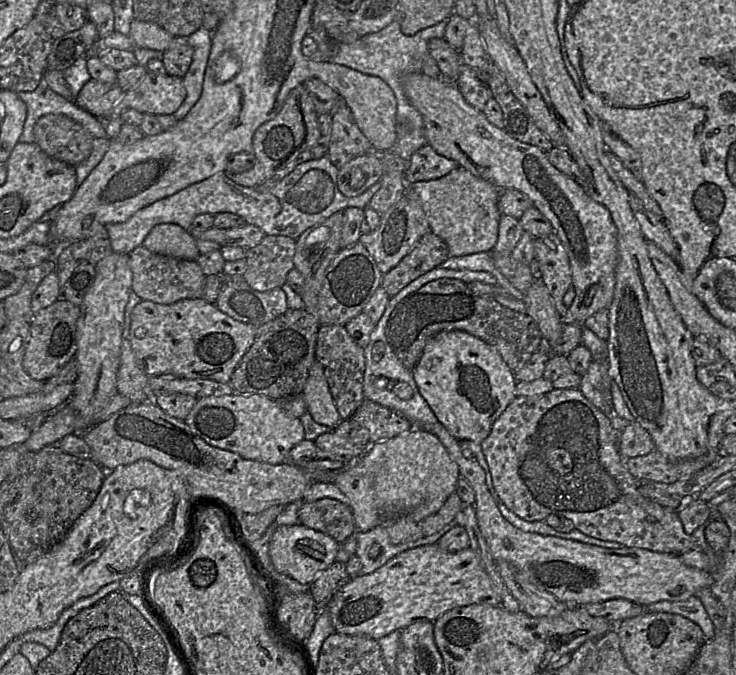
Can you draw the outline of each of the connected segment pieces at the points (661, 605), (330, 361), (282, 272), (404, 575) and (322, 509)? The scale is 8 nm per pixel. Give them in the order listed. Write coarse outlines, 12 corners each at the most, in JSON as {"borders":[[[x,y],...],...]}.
{"borders":[[[697,596],[647,605],[649,612],[681,615],[698,625],[707,640],[714,624]],[[320,325],[315,360],[342,420],[365,400],[365,351]],[[266,235],[247,250],[242,277],[259,292],[294,269],[295,239]],[[469,547],[408,549],[327,605],[375,640],[501,597]],[[335,499],[300,503],[298,524],[339,544],[356,532]]]}

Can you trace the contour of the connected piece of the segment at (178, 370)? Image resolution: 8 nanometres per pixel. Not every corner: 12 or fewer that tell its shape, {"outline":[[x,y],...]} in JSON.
{"outline":[[202,298],[147,300],[128,332],[148,376],[229,383],[258,326]]}

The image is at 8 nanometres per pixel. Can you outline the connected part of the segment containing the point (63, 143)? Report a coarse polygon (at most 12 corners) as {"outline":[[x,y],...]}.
{"outline":[[64,114],[41,117],[34,135],[44,153],[73,167],[95,139]]}

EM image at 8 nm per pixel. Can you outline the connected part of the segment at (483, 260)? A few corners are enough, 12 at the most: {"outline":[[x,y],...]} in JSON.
{"outline":[[492,252],[448,257],[440,267],[489,272],[515,297],[523,294],[496,268]]}

